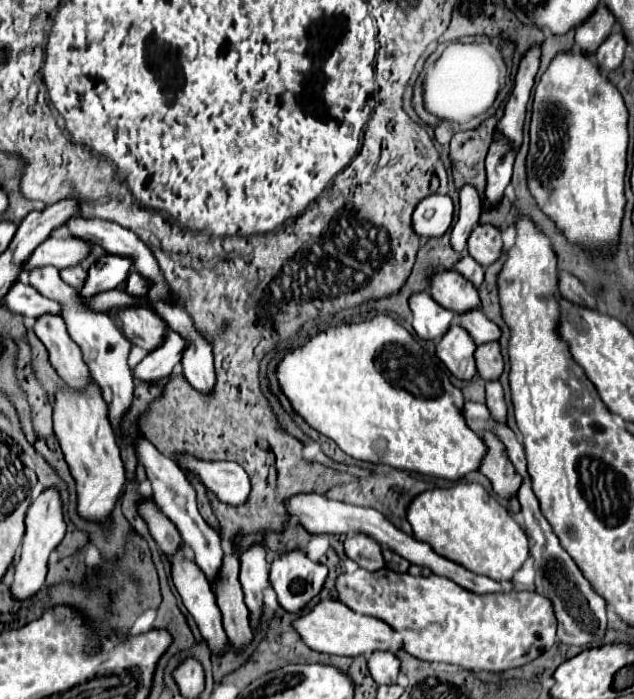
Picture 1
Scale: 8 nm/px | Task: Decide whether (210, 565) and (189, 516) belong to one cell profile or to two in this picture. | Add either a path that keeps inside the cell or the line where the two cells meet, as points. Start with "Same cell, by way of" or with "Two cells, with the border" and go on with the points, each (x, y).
Same cell, by way of (198, 542)

